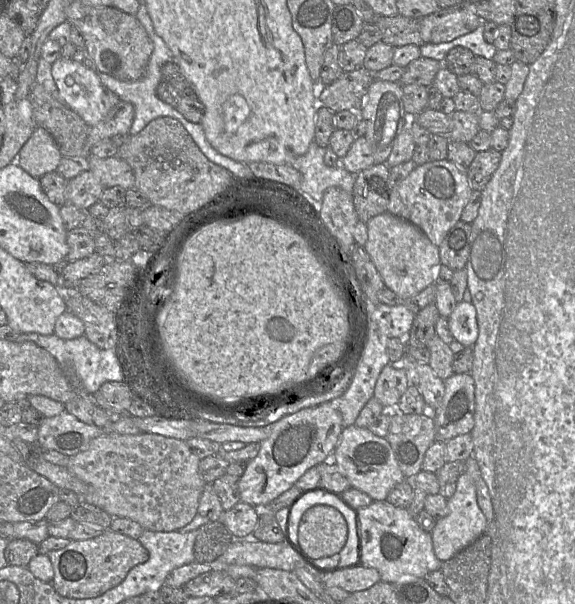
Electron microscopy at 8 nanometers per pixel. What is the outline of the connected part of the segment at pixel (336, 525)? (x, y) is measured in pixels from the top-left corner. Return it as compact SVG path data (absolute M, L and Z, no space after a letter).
M315 505L302 516L298 541L304 553L314 559L340 553L348 536L348 524L339 510L329 505Z

